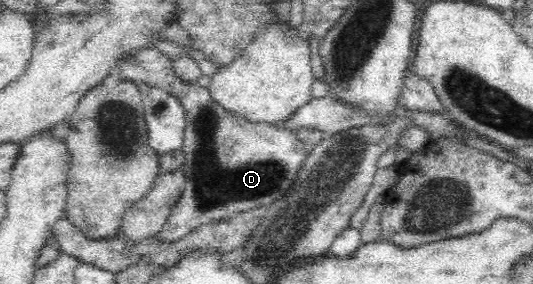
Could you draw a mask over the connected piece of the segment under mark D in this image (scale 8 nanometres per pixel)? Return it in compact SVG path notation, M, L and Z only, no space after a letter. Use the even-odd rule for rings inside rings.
M156 46L146 48L136 55L130 55L119 67L122 79L137 84L160 87L180 100L185 112L183 151L185 156L186 189L171 210L170 216L157 237L166 243L176 243L184 239L198 227L214 224L224 219L236 217L240 213L262 208L275 202L291 186L300 164L310 155L304 143L292 130L278 128L266 123L251 123L248 119L227 111L211 97L209 89L191 81L187 83L173 71L173 61Z

